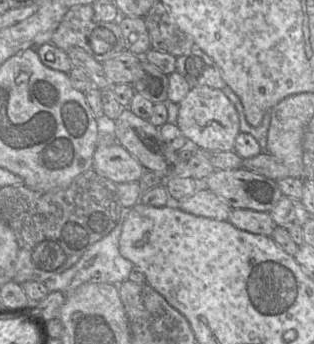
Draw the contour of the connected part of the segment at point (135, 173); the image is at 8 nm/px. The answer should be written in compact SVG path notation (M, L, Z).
M98 145L93 154L92 169L118 183L139 182L146 169L122 145Z

